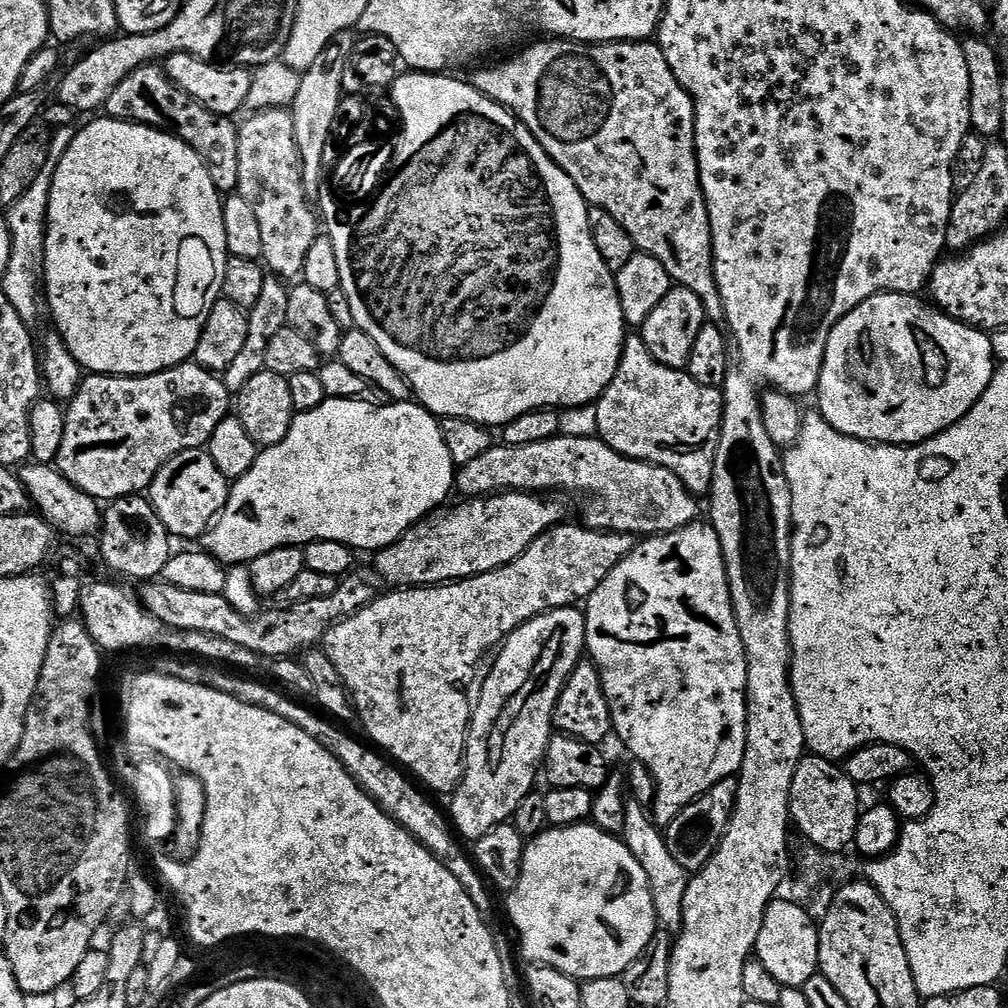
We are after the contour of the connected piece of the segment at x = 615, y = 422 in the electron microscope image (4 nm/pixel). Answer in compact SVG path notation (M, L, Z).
M632 334L625 339L624 349L618 362L618 370L614 374L610 386L606 386L606 390L600 395L595 406L596 413L598 414L599 439L607 442L618 454L629 456L631 460L645 460L646 462L657 464L666 470L670 470L672 473L677 474L678 478L682 479L683 485L697 496L707 495L711 491L714 462L716 461L716 451L718 450L718 442L720 441L720 423L724 421L724 393L721 389L702 386L698 382L694 382L694 378L690 378L687 371L671 368L670 366L662 366L648 353L639 335Z

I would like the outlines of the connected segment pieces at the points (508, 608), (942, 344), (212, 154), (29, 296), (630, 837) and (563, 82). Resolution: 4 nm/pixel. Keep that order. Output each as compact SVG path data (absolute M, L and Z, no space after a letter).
M580 522L557 524L542 533L522 555L514 558L514 562L498 570L451 584L392 590L389 596L377 595L371 604L336 621L324 635L322 647L342 678L355 715L358 720L360 716L368 731L367 739L387 753L401 769L411 773L425 789L455 793L464 779L464 749L473 709L470 696L468 700L464 693L464 683L475 674L480 659L492 647L503 645L511 632L535 616L551 612L553 608L570 608L587 601L610 570L614 570L637 543L637 537L622 532L600 532L596 528L585 528Z
M878 292L875 296L863 300L854 310L847 312L832 327L832 333L826 342L824 361L820 371L820 383L818 385L820 405L818 405L818 411L827 424L834 426L834 430L838 430L850 438L871 440L874 444L920 444L924 440L929 440L932 436L936 436L939 432L944 432L950 426L957 424L975 406L978 398L982 398L986 386L990 386L992 374L998 367L992 354L991 335L979 328L971 328L968 324L950 318L945 312L940 311L931 303L925 302L923 304L919 300L920 298L919 295L903 292Z
M143 66L118 82L103 111L114 120L130 120L148 128L174 130L182 142L190 145L204 160L222 194L236 192L238 186L238 124L233 117L219 116L202 106L168 77L160 66Z
M75 127L55 129L52 132L52 141L48 144L48 157L38 174L38 178L34 178L30 190L26 190L26 194L22 194L22 198L18 198L18 202L14 202L6 213L8 229L12 235L12 245L10 246L10 262L2 274L2 280L4 280L2 290L6 294L10 306L14 306L14 310L18 310L18 314L29 326L35 325L38 274L43 273L44 270L44 247L48 233L48 202L52 179L62 154L66 154L70 142L76 137L76 133Z
M628 800L622 839L630 852L634 854L634 858L638 858L642 870L646 870L657 925L669 933L679 933L684 921L684 903L690 874L678 863L674 854L670 854L670 846L666 846L661 825L652 819L649 809L639 804L637 800Z
M540 38L517 56L478 69L470 84L499 107L501 104L509 108L528 127L541 150L557 164L555 167L572 179L571 187L585 201L588 199L591 207L606 210L630 234L639 251L658 258L672 281L698 294L709 321L724 320L712 265L710 218L698 174L696 105L691 94L674 78L659 43L618 40L615 44L582 44Z

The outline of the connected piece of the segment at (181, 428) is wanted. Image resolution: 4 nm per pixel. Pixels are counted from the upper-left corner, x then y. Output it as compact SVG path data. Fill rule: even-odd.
M185 362L167 368L165 372L155 372L149 376L98 376L88 374L80 381L80 388L77 389L76 395L67 401L66 411L64 413L64 429L62 430L62 442L58 446L58 454L54 461L56 471L61 472L70 483L78 490L90 494L97 502L111 502L121 499L124 496L134 496L137 494L147 493L148 487L152 485L152 479L156 477L156 472L174 454L182 450L191 448L204 448L208 439L214 434L214 426L222 422L225 416L230 412L230 393L228 387L224 385L223 379L215 372L208 372L204 367L195 362Z

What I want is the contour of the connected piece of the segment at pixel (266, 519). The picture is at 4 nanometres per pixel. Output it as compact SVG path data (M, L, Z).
M326 398L314 410L293 415L292 425L286 438L282 438L282 442L278 442L273 448L263 449L257 455L254 466L250 466L248 473L229 487L223 510L213 520L212 527L202 537L202 548L203 551L211 554L214 559L225 566L247 566L261 554L270 554L270 550L303 546L315 540L342 542L353 550L361 548L364 552L375 554L382 548L389 548L405 532L425 519L429 513L439 509L443 505L440 503L448 495L453 495L453 492L454 465L450 458L450 450L446 450L446 442L442 442L440 420L433 416L423 404L419 402L390 402L386 406L370 406L366 402L358 402L357 400Z

